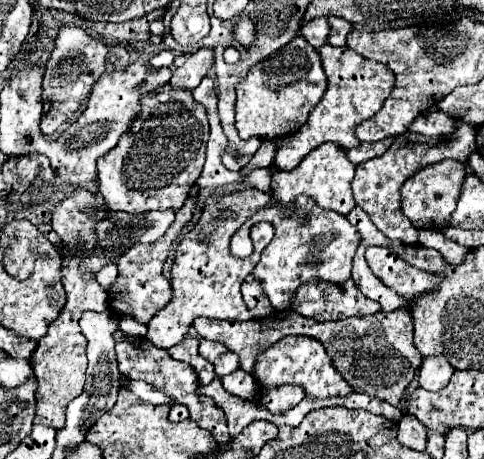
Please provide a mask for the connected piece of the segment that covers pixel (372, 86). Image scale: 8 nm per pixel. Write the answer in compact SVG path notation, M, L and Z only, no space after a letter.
M322 45L318 49L318 53L322 59L326 77L328 77L328 89L326 89L320 105L316 105L314 111L310 113L310 121L306 121L306 125L294 137L288 137L284 143L278 145L276 155L274 155L274 167L282 169L282 171L292 171L294 167L298 167L300 161L312 149L316 149L318 145L322 145L326 141L332 141L332 143L340 145L342 149L358 147L360 141L354 135L356 127L360 123L364 123L366 119L372 119L394 89L394 73L382 63L368 61L346 47Z

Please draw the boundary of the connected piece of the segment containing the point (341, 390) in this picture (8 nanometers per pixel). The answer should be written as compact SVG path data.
M284 337L276 345L272 345L266 353L258 355L258 365L254 367L254 379L260 387L276 387L284 383L298 383L306 389L308 397L334 397L334 395L348 395L352 393L346 381L336 373L334 367L330 367L330 357L322 349L318 341L312 337Z

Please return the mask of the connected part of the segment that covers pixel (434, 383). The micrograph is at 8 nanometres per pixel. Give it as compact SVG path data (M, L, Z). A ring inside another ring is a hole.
M424 357L418 373L420 387L426 391L440 391L452 377L454 369L444 357Z

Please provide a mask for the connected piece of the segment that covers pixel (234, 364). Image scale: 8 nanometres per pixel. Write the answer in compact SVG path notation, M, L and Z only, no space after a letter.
M202 339L202 341L200 341L200 355L214 365L218 377L230 375L232 371L240 369L240 359L238 359L238 355L232 353L230 349L226 349L226 345L222 345L222 343L218 343L218 341Z

